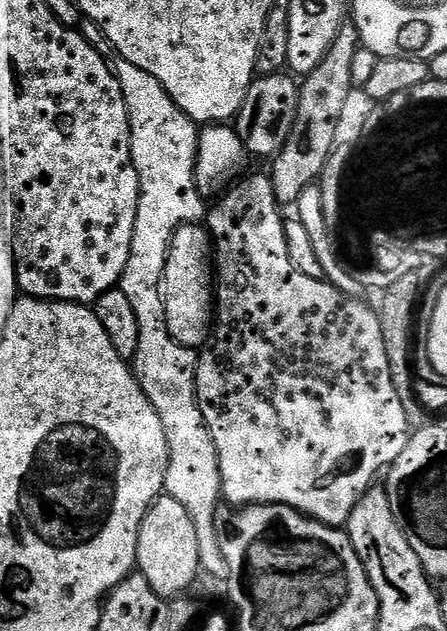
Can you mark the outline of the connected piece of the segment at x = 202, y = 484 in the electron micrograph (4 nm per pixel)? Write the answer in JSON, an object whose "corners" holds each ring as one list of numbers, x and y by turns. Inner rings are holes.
{"corners":[[119,56,113,57,110,65,126,100,132,133,132,159,140,177,140,203,134,236,130,240,130,256,118,283,119,290,126,292,130,304,134,304,134,316,138,316,134,373,142,392,146,392,146,400,154,404,154,412,158,412,166,432,168,471,164,477,164,489,167,497,178,500,178,504,190,512,190,520,194,520,201,571,227,579,226,560,222,548,218,548,216,535,216,505,222,502,220,465,196,395,199,357,193,347,178,344,170,336,162,293,172,237,178,228,199,223,206,214,206,202,195,180,200,130,186,112,179,110,166,88,162,88,150,72,142,72,142,68]]}

